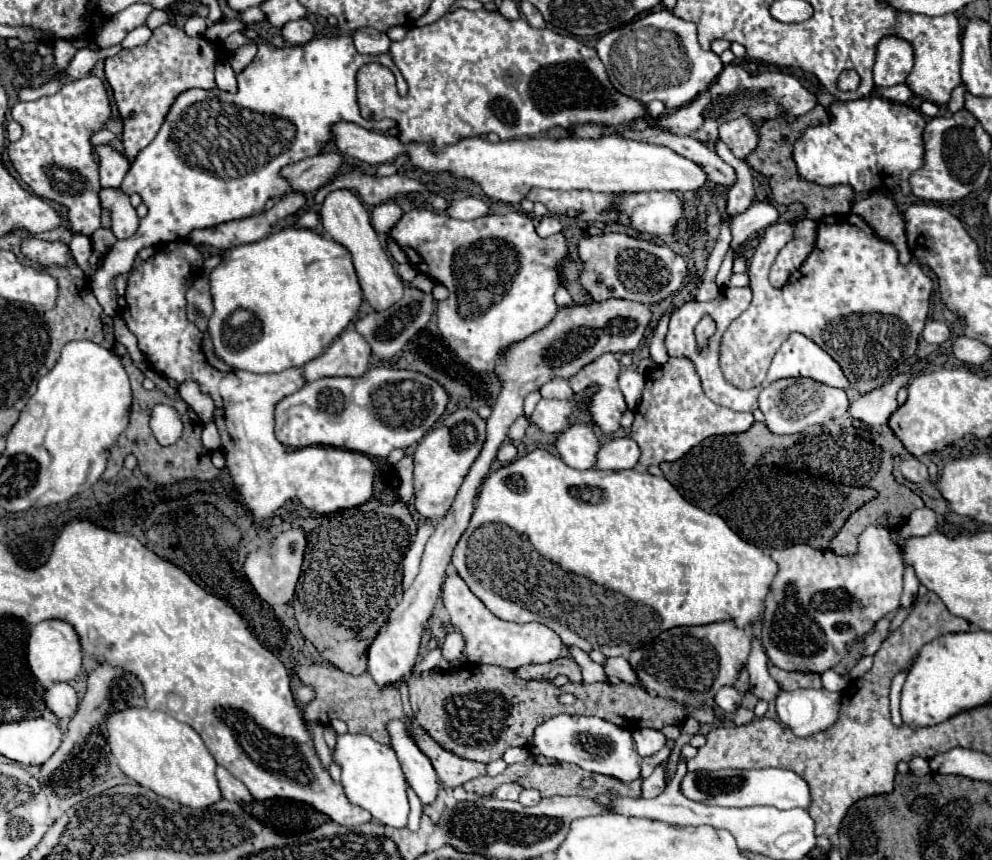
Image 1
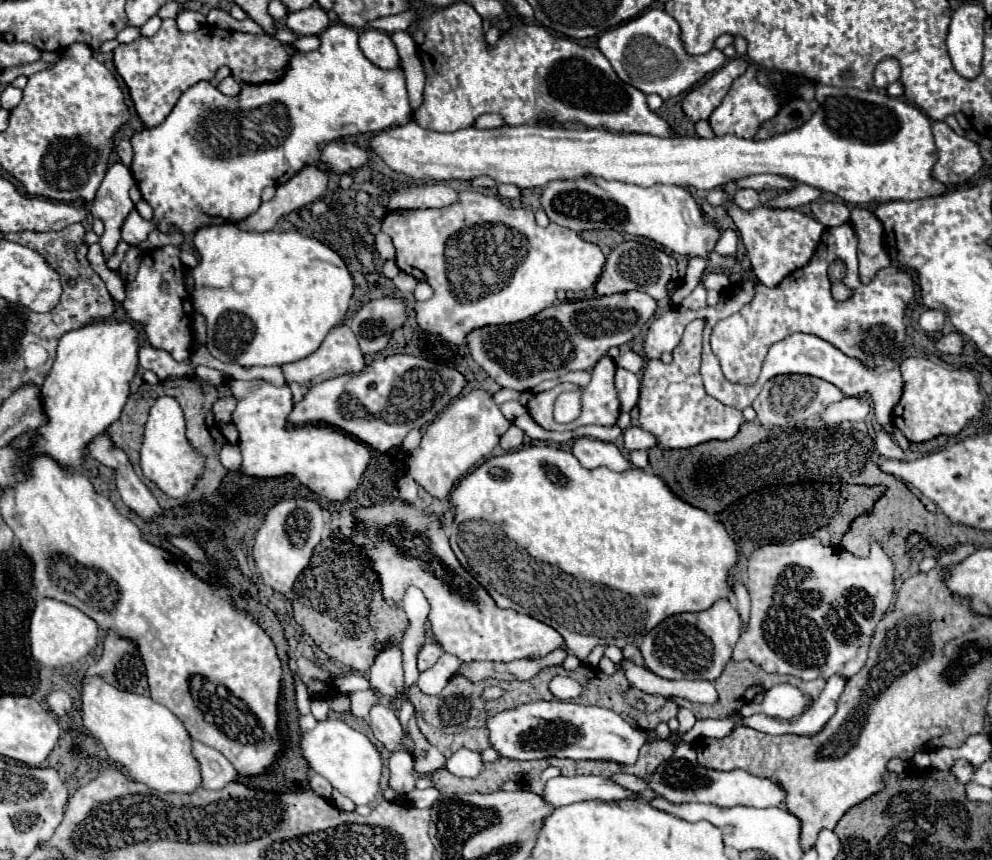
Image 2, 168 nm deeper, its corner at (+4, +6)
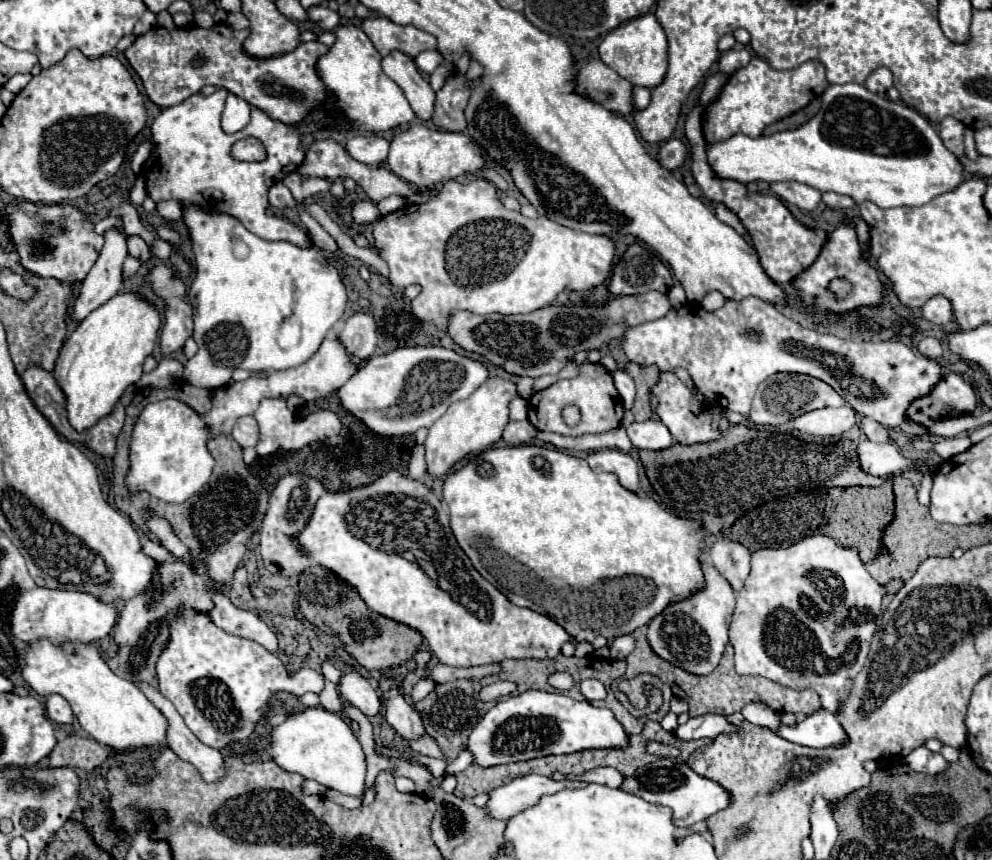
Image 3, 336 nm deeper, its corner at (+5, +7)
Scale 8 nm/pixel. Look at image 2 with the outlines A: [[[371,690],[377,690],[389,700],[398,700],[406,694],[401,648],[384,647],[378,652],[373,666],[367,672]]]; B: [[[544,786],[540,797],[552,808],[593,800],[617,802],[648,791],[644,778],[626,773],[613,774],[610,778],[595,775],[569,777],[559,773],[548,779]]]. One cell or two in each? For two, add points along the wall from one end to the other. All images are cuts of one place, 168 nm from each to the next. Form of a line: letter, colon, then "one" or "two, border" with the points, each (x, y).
A: one
B: two, border (609, 778), (622, 786), (635, 795)

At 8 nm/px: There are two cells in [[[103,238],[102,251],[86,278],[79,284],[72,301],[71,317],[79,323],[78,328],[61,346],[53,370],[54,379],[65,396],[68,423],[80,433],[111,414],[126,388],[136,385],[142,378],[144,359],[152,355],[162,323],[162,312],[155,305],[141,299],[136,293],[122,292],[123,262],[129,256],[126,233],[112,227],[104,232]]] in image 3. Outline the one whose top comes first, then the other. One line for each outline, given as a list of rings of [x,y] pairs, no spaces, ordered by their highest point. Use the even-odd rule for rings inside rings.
[[[112,227],[106,230],[103,235],[104,244],[100,255],[96,259],[96,262],[88,271],[86,278],[79,284],[76,292],[76,296],[72,301],[71,314],[72,319],[78,323],[84,320],[90,312],[96,310],[102,304],[105,304],[107,300],[116,296],[122,292],[123,282],[123,262],[126,256],[129,256],[127,249],[127,235],[124,231],[120,231],[117,227]]]
[[[120,292],[90,312],[59,350],[54,379],[66,401],[67,420],[78,432],[92,428],[112,413],[126,388],[143,376],[144,359],[151,356],[161,331],[162,312],[136,293]]]

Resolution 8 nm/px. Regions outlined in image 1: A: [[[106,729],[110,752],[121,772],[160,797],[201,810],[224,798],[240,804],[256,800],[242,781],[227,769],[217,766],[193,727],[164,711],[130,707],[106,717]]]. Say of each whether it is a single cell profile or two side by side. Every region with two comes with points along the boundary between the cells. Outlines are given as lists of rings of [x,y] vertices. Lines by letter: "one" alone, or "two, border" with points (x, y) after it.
A: two, border (217, 766), (215, 769), (216, 780), (224, 797)

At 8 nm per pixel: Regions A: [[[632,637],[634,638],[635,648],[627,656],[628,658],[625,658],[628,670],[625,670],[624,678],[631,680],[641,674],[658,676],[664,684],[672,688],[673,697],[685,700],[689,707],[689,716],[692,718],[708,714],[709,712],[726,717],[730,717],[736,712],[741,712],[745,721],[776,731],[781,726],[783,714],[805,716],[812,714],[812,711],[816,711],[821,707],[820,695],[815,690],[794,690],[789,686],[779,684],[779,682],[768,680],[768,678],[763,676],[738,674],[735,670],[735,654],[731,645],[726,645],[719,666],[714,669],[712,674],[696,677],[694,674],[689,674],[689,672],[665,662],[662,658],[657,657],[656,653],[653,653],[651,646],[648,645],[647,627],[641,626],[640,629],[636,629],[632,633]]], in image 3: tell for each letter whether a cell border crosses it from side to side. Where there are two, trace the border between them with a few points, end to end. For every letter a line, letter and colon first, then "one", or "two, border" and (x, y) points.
A: two, border (741, 711), (750, 701), (757, 698), (782, 714)

